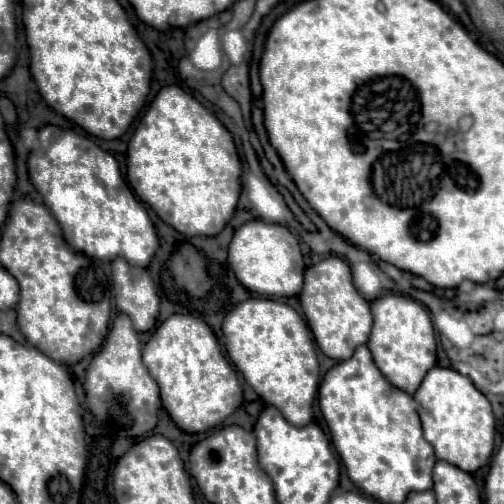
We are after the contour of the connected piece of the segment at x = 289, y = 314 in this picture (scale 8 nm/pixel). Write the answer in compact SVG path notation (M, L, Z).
M249 298L225 316L221 330L229 360L263 402L279 408L285 420L295 426L309 424L319 384L319 364L305 320L289 304Z

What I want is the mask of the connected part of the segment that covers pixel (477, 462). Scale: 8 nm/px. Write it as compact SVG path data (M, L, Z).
M435 366L431 372L427 372L413 398L419 402L423 436L433 446L437 460L455 464L465 472L475 472L489 462L493 454L495 418L489 400L473 386L467 376Z

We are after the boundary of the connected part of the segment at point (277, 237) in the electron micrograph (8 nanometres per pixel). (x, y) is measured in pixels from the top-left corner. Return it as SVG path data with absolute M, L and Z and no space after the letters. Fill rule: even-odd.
M251 220L239 226L229 244L229 264L239 282L261 296L297 296L303 286L303 256L297 238L281 224Z

